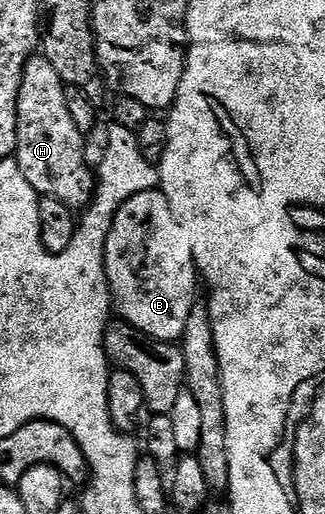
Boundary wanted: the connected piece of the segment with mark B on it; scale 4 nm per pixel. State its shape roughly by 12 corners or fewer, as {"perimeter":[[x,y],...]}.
{"perimeter":[[160,189],[105,235],[116,313],[161,342],[198,301],[191,240]]}

